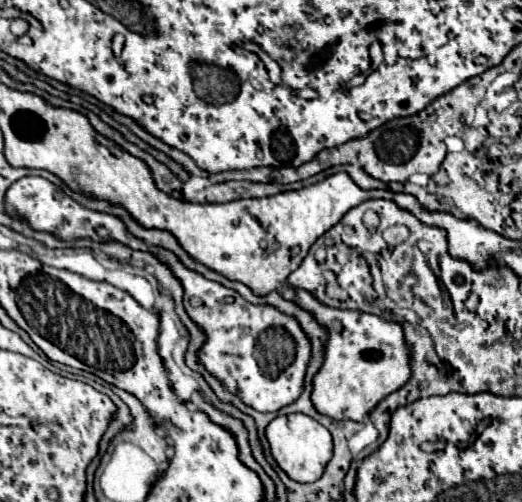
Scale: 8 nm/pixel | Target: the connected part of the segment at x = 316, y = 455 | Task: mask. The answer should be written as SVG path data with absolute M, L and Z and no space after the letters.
M305 414L277 416L267 428L267 438L269 438L271 452L273 452L273 458L277 460L279 468L285 470L291 478L295 478L299 482L317 480L323 474L323 470L333 454L333 442L331 442L329 430Z

